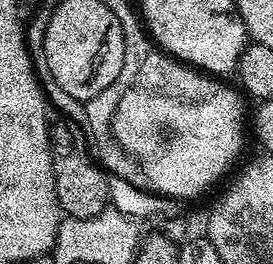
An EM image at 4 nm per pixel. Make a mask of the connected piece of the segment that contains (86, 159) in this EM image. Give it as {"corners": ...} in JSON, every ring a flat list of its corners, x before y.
{"corners":[[68,120,58,121,52,121,49,129,53,180,60,211,69,218,97,216,109,206,109,202,107,202,108,175,97,165,96,159,89,149,89,138,85,130]]}

